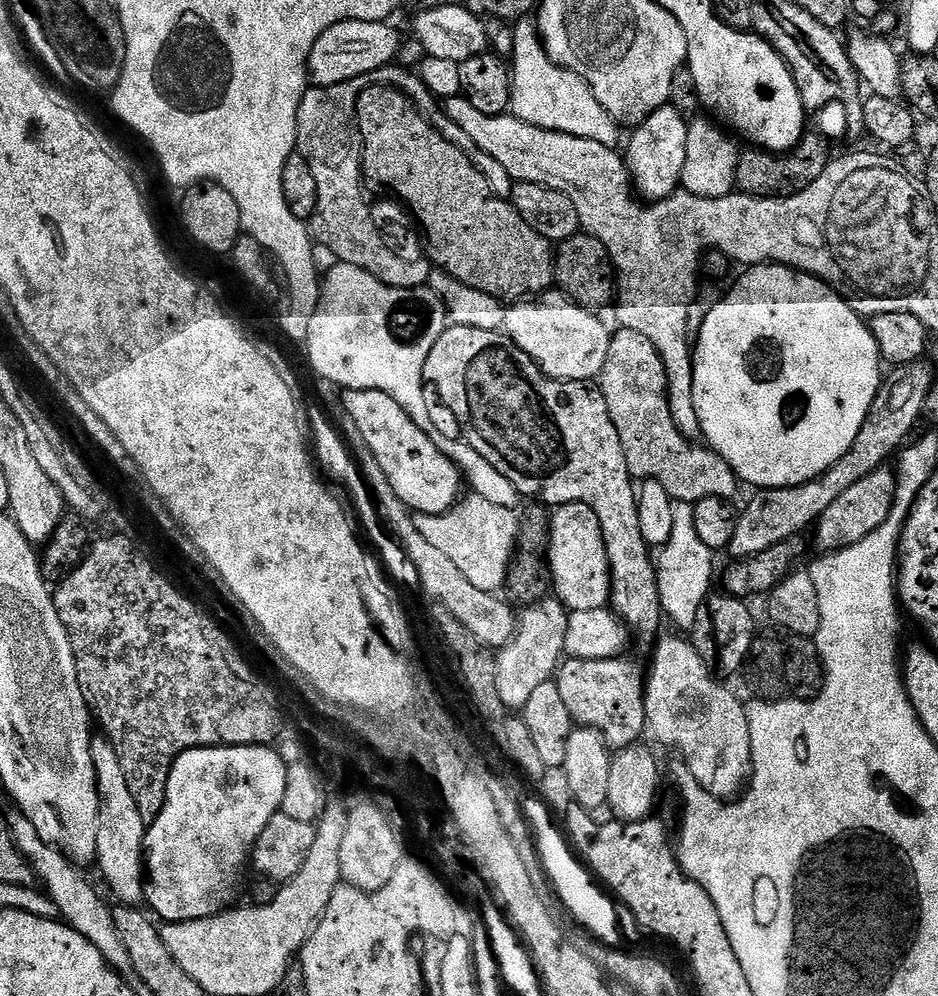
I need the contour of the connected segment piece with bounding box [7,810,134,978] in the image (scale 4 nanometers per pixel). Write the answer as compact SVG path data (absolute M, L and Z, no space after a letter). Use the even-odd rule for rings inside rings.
M12 810L7 813L8 825L12 831L16 845L26 859L32 863L32 869L36 871L36 879L42 885L43 891L58 906L63 923L72 928L86 942L90 942L106 958L106 962L111 968L116 969L121 976L128 978L133 975L132 962L130 960L130 950L126 950L126 945L122 943L122 938L118 935L118 930L114 927L112 908L98 893L92 889L92 884L83 876L81 869L73 864L59 848L52 844L47 844L40 837L38 830L34 830L34 822L30 822L24 817L23 812Z

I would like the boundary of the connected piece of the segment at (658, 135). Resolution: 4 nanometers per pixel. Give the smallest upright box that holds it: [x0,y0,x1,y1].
[626,106,689,201]

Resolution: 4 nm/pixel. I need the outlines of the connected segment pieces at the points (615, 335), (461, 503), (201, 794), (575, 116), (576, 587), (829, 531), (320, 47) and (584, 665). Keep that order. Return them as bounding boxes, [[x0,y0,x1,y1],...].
[[598,328,738,504],[415,494,519,593],[144,744,289,920],[510,18,621,149],[546,504,612,613],[815,466,896,552],[308,20,402,88],[554,658,646,749]]

